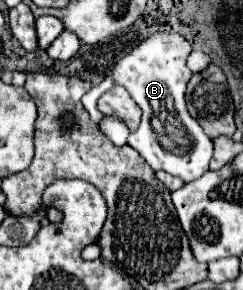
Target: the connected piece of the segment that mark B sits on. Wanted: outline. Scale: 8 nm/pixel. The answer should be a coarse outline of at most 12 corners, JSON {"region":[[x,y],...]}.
{"region":[[152,34],[82,98],[122,84],[142,108],[128,144],[192,182],[212,140],[186,108],[192,46]]}

